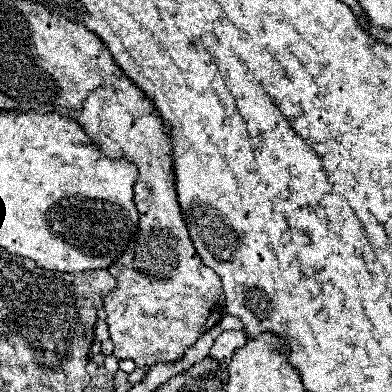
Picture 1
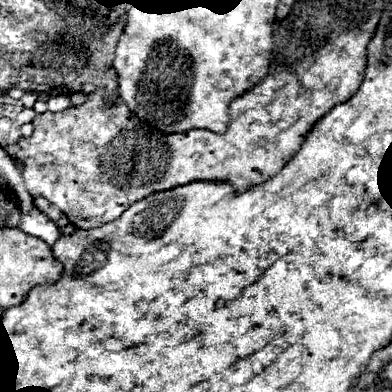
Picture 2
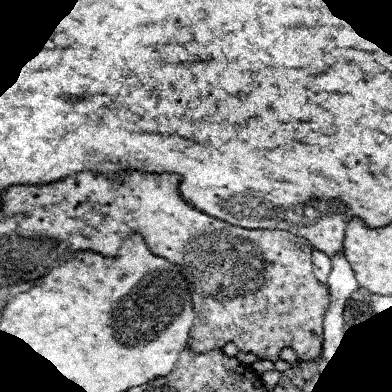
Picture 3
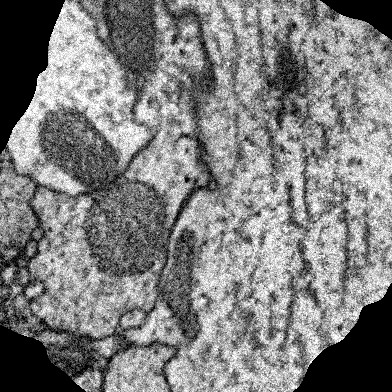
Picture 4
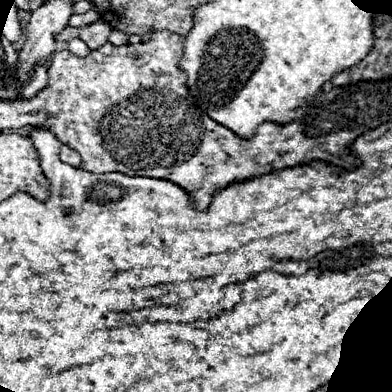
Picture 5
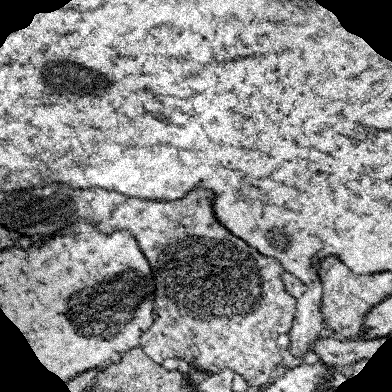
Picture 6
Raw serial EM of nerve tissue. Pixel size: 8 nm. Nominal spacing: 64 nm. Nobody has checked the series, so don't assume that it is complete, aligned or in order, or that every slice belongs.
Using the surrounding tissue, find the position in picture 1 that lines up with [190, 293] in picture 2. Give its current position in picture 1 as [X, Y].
[293, 205]

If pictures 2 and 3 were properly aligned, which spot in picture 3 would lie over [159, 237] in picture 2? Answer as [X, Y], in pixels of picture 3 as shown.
[250, 185]

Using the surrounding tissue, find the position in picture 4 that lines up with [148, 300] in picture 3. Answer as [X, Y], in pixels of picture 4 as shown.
[90, 151]

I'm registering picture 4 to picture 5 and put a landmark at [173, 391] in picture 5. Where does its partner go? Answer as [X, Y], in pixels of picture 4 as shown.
[384, 252]

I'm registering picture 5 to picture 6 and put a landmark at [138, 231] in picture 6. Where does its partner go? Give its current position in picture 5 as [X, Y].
[234, 141]

